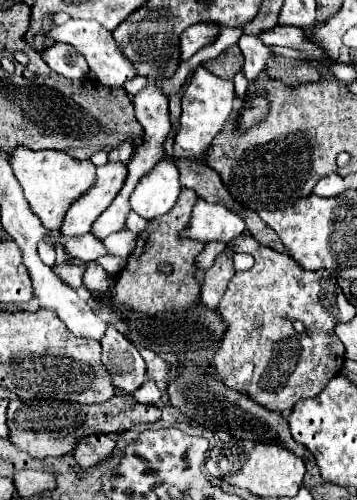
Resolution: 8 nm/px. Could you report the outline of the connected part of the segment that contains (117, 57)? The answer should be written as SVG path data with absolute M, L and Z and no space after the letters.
M70 19L68 23L52 29L52 33L48 33L48 37L54 41L66 41L74 49L78 49L86 57L86 61L88 61L90 69L96 73L98 81L106 87L124 87L124 83L128 83L130 79L134 79L138 75L134 63L128 57L124 57L124 53L118 49L118 43L114 41L112 31L104 29L104 25L100 25L96 21Z

